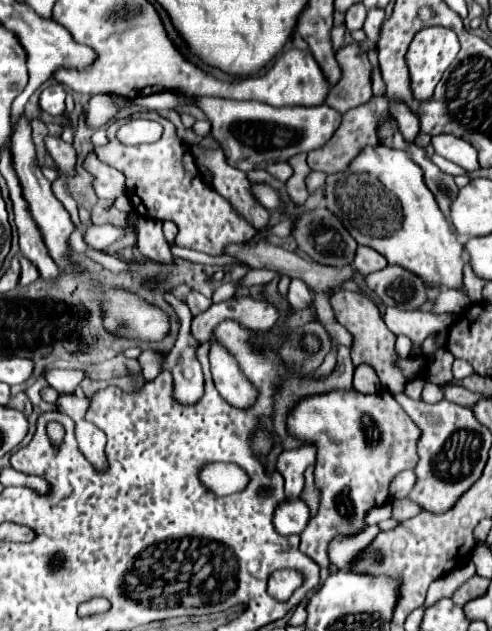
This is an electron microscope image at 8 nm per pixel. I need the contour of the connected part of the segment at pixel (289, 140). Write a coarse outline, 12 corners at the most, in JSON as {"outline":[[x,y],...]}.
{"outline":[[188,96],[232,168],[322,148],[342,114]]}

